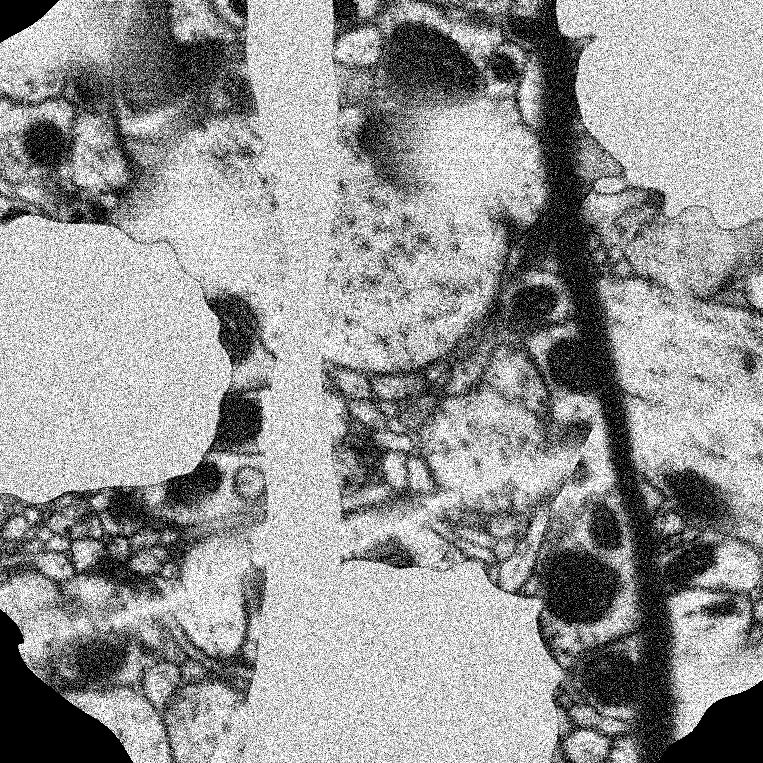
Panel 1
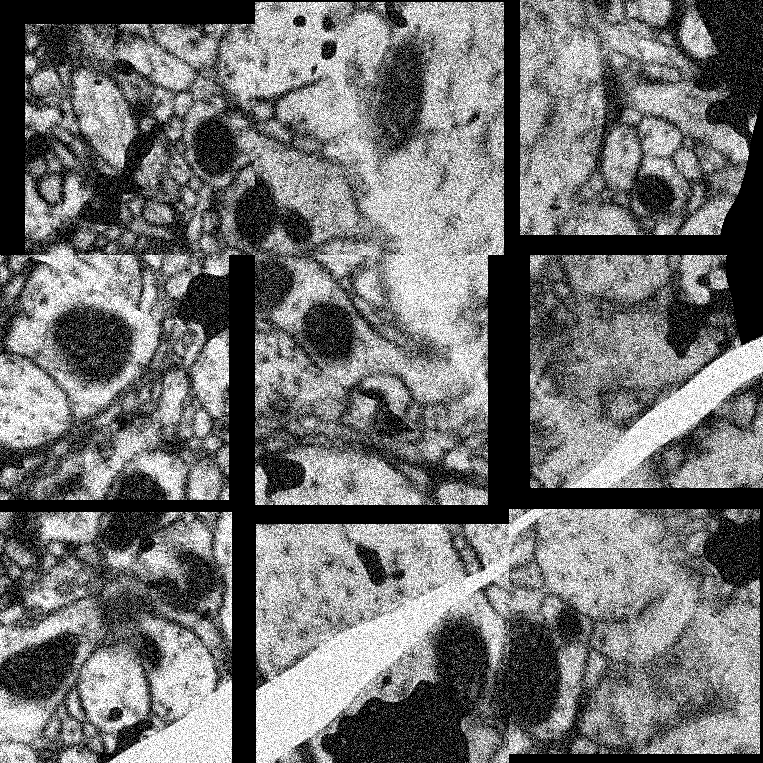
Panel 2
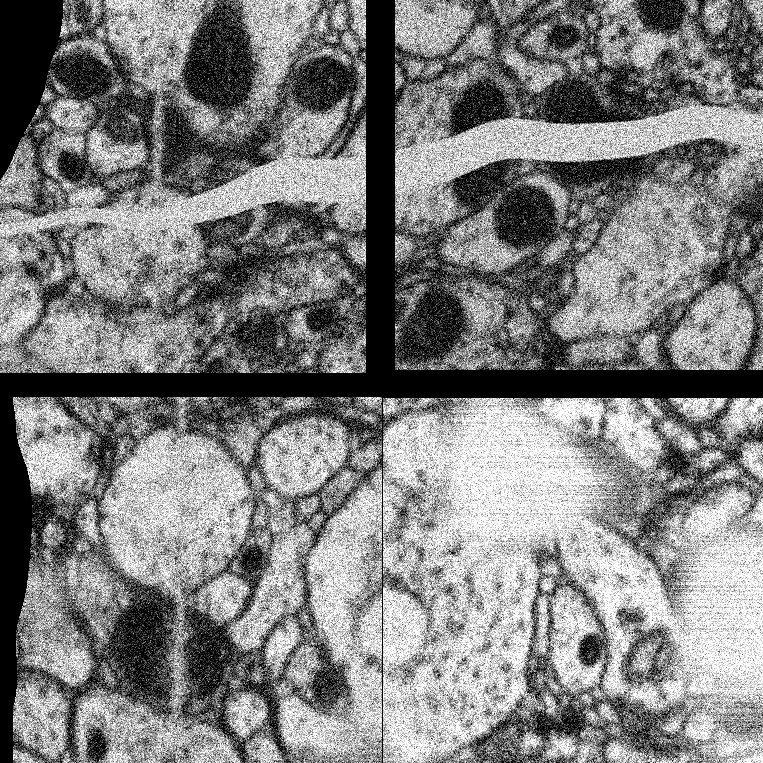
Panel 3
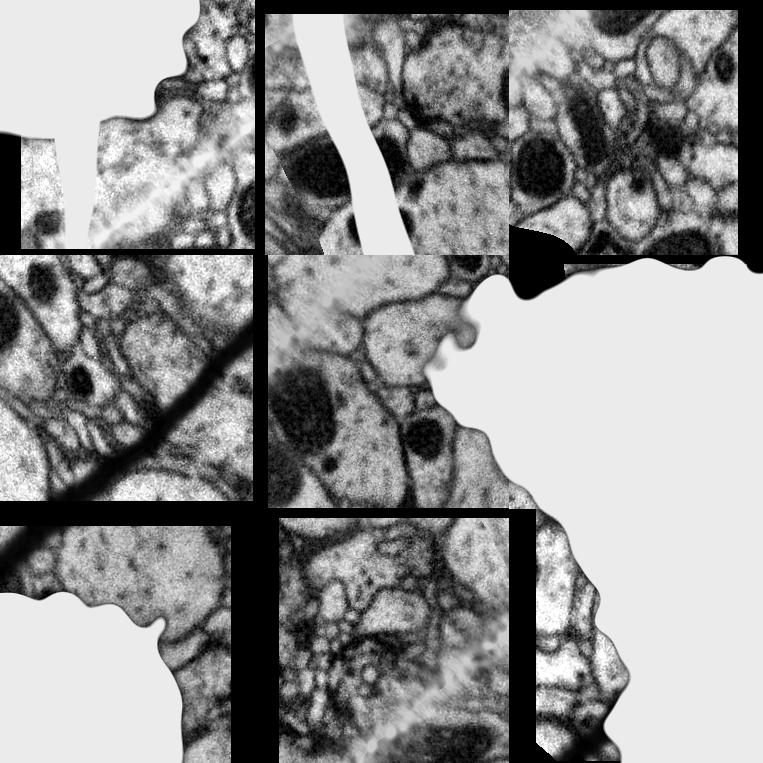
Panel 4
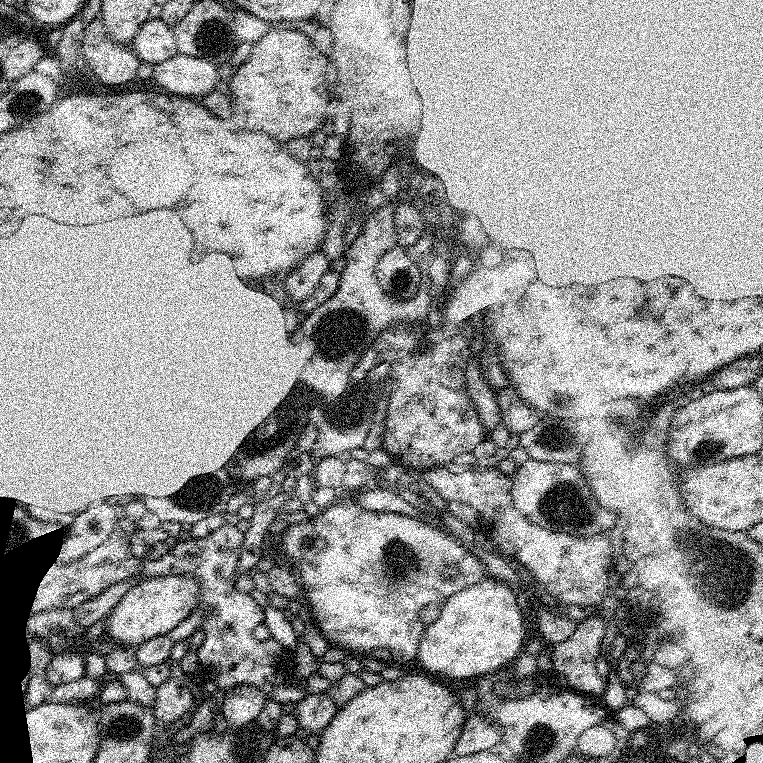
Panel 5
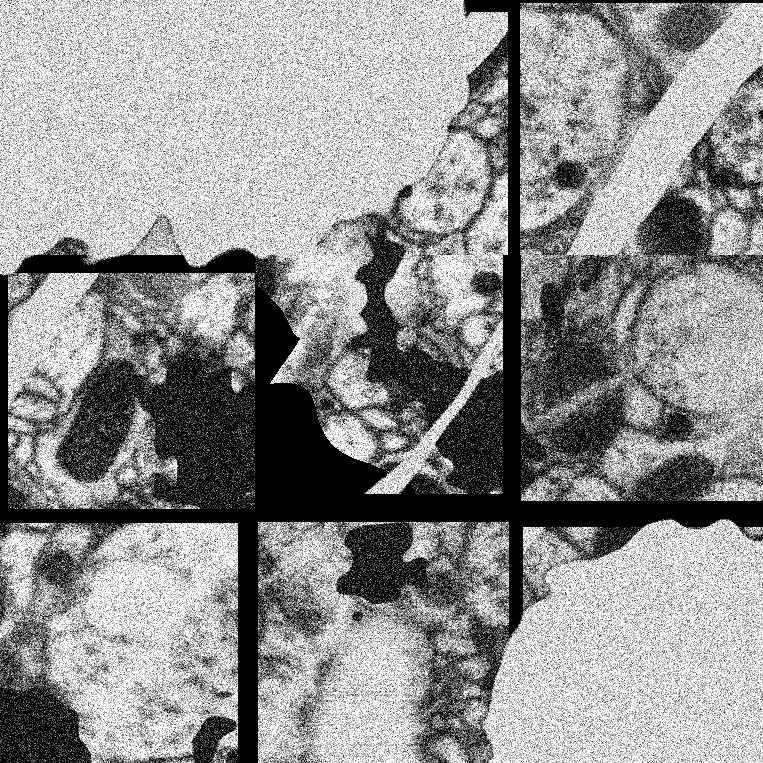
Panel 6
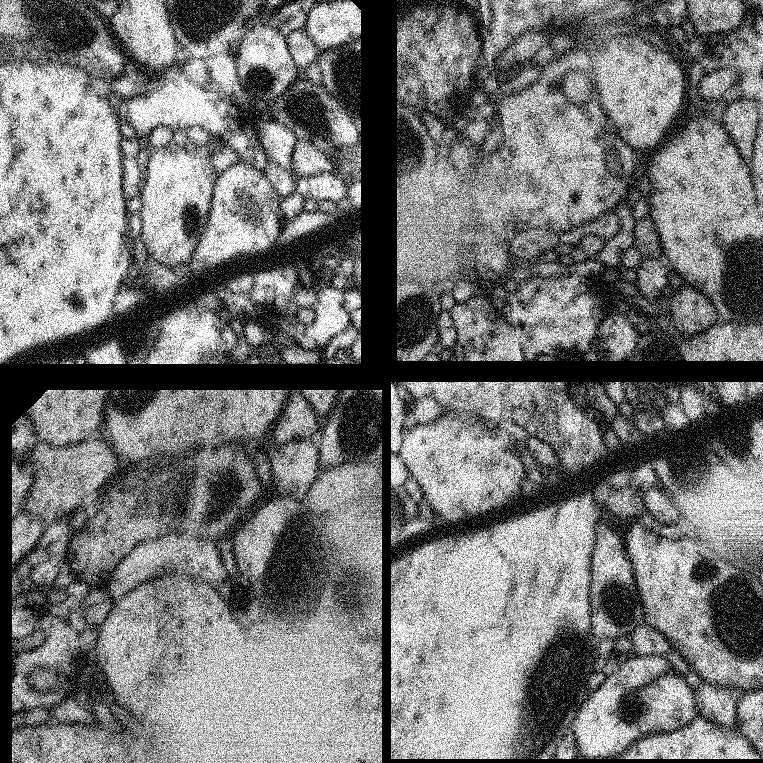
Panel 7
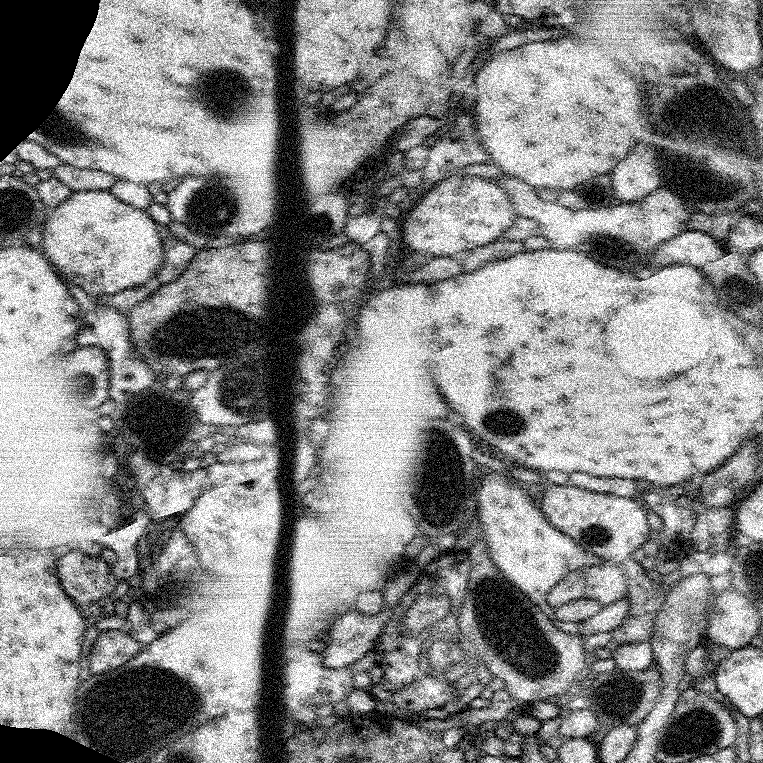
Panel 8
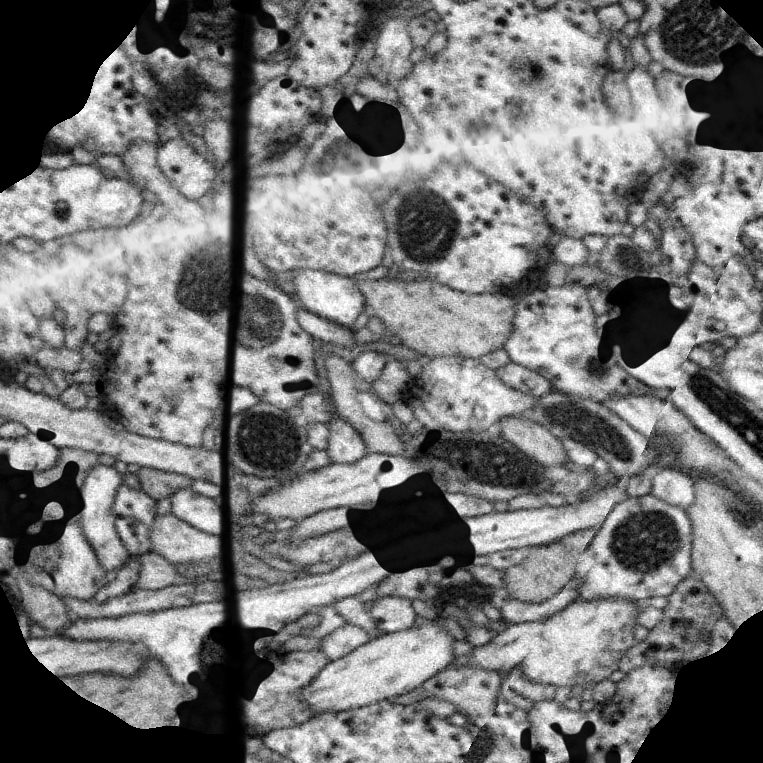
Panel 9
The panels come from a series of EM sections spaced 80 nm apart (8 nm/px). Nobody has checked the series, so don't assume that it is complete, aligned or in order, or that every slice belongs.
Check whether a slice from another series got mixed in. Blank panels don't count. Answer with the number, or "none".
9

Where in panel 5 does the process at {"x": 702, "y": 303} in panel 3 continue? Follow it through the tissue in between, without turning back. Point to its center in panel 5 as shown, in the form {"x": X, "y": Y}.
{"x": 481, "y": 628}

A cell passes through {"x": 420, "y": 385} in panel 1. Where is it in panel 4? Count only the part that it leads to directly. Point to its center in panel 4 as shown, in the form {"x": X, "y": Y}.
{"x": 423, "y": 147}

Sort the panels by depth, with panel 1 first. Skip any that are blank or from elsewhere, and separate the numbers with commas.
1, 2, 5, 7, 4, 6, 8, 3

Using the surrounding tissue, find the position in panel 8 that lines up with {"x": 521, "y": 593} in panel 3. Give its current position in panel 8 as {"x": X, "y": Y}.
{"x": 573, "y": 455}

